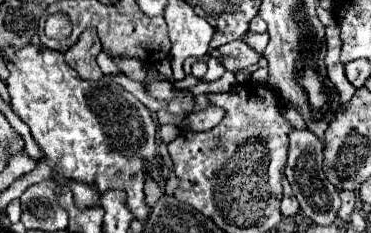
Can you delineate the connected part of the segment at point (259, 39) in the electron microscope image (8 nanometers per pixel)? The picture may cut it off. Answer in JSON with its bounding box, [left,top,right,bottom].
[243,32,269,54]

